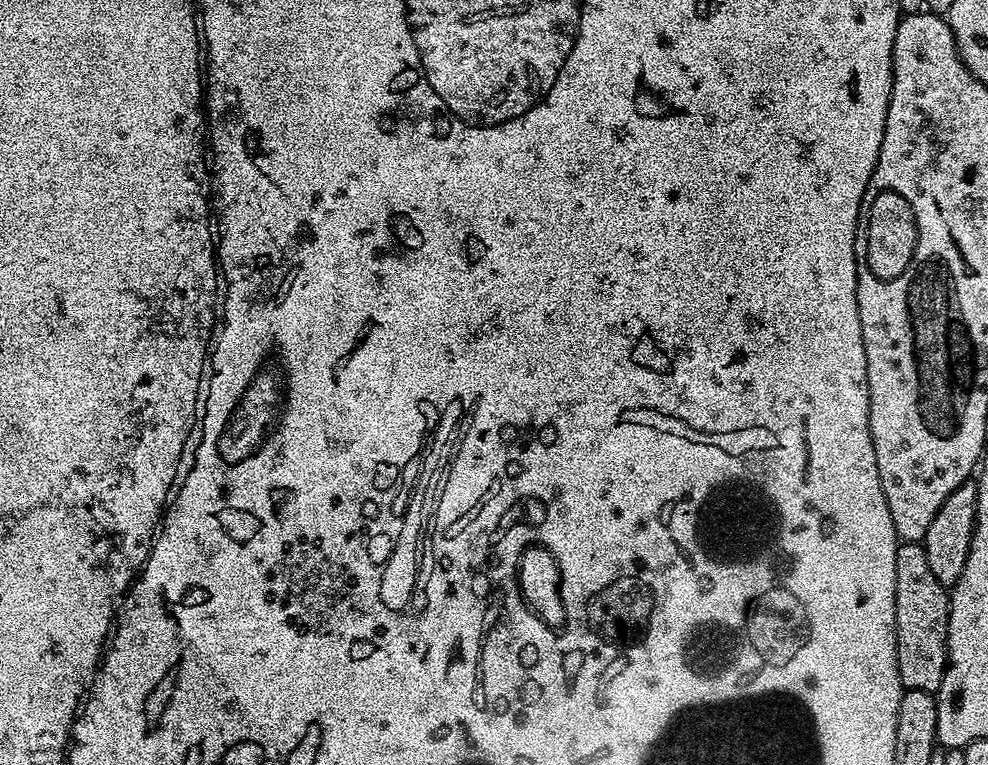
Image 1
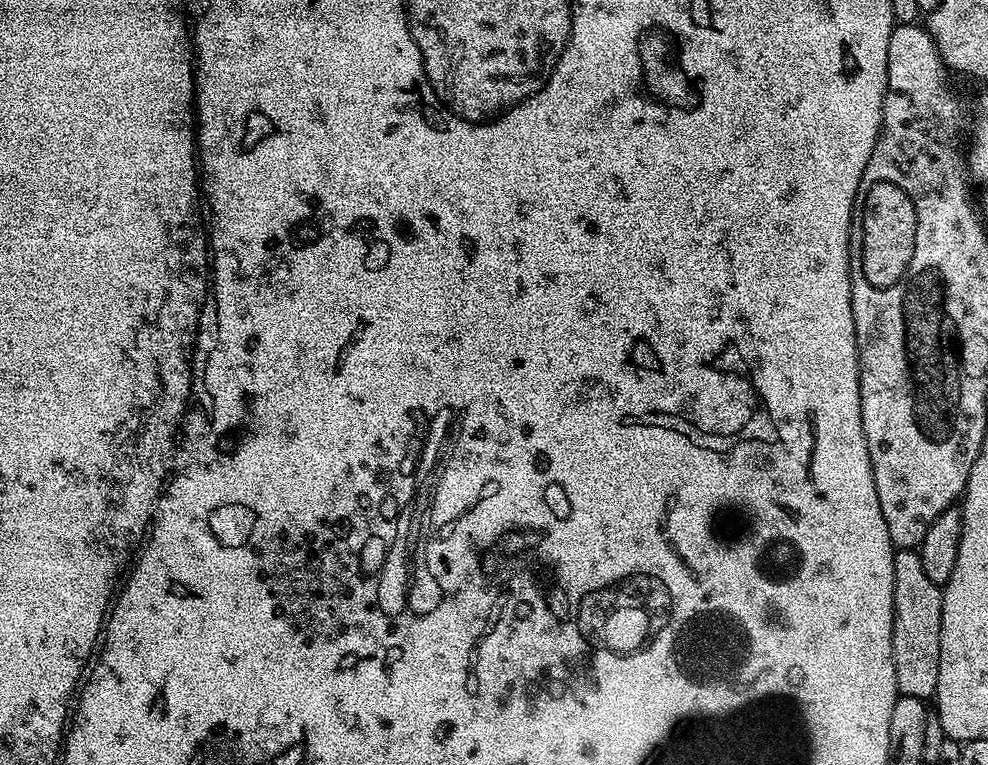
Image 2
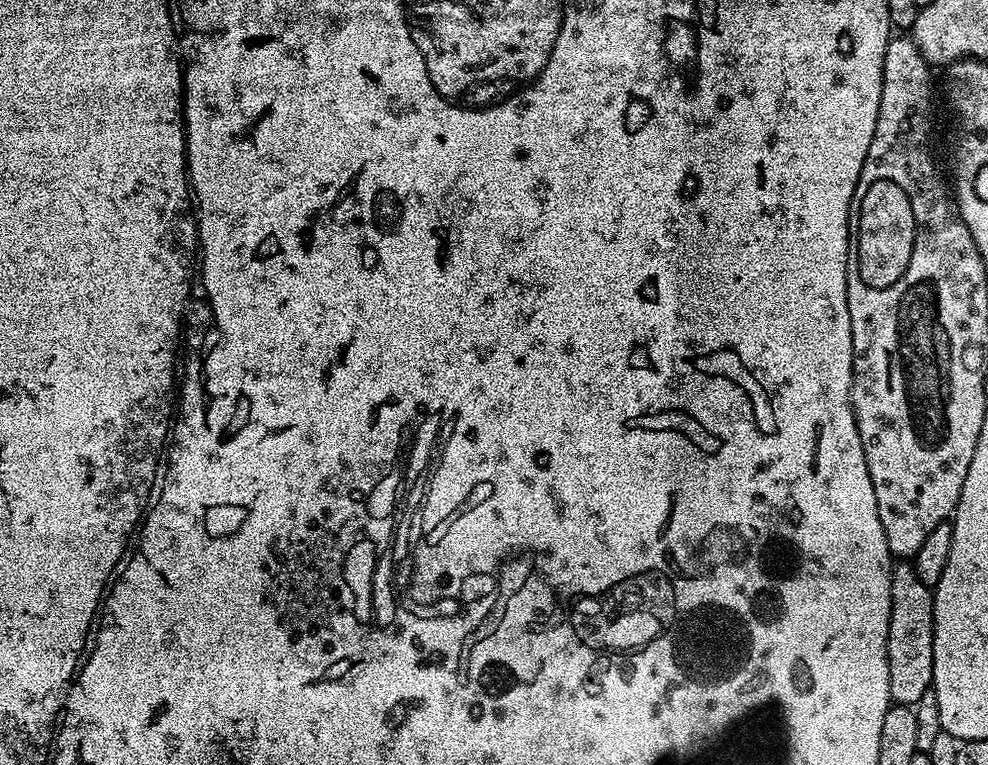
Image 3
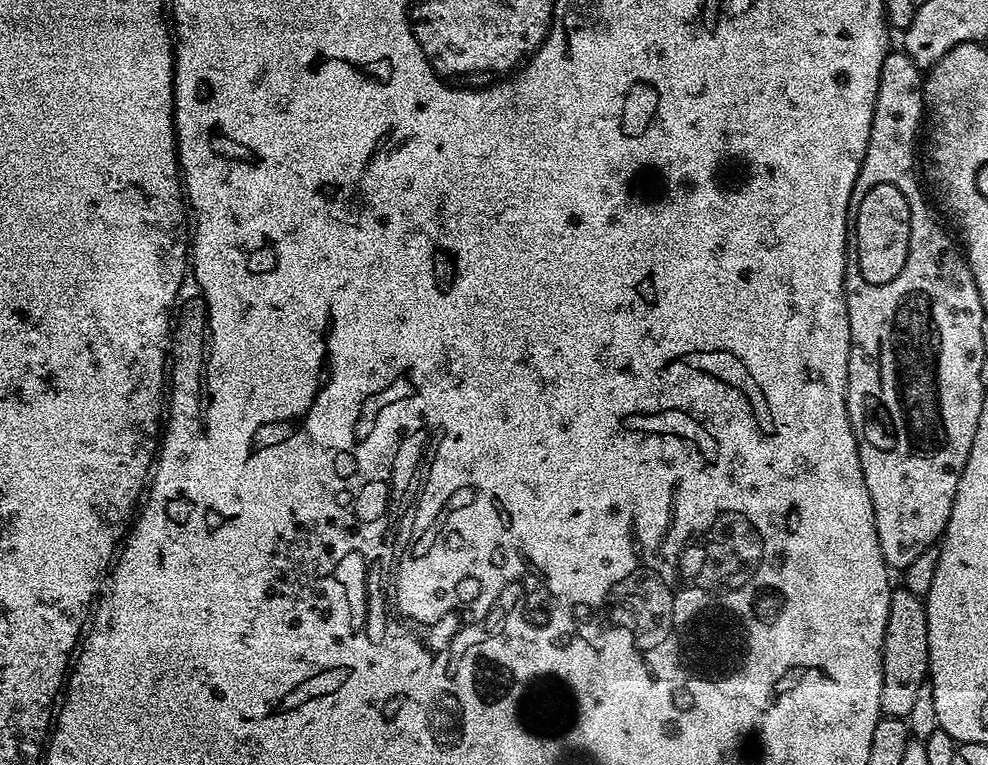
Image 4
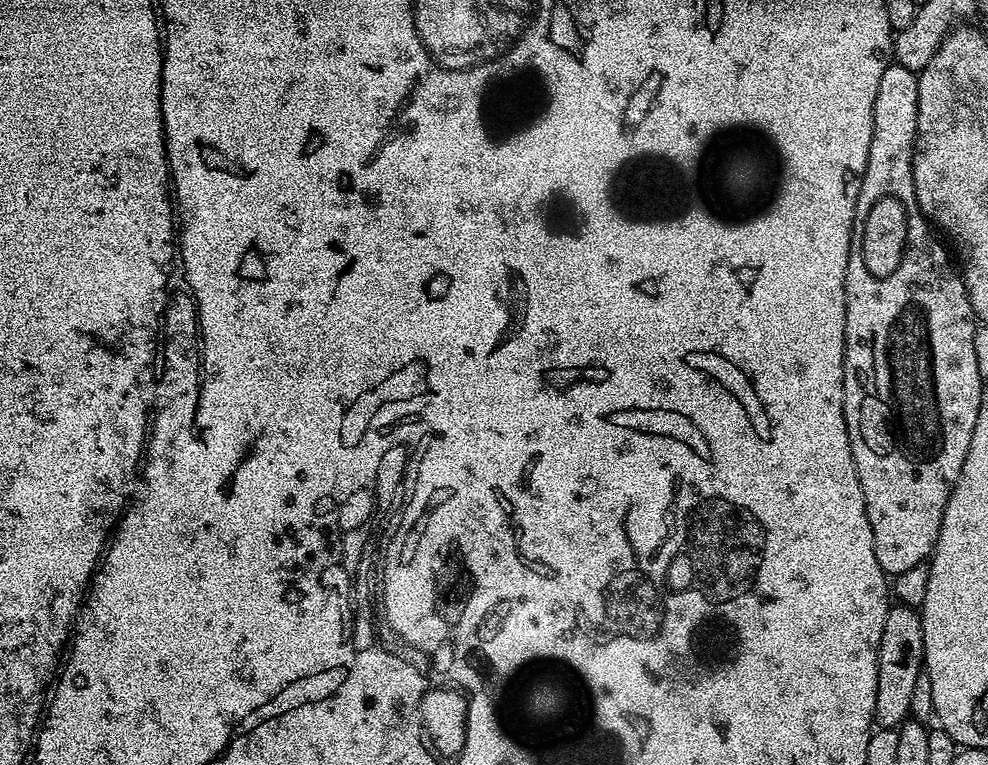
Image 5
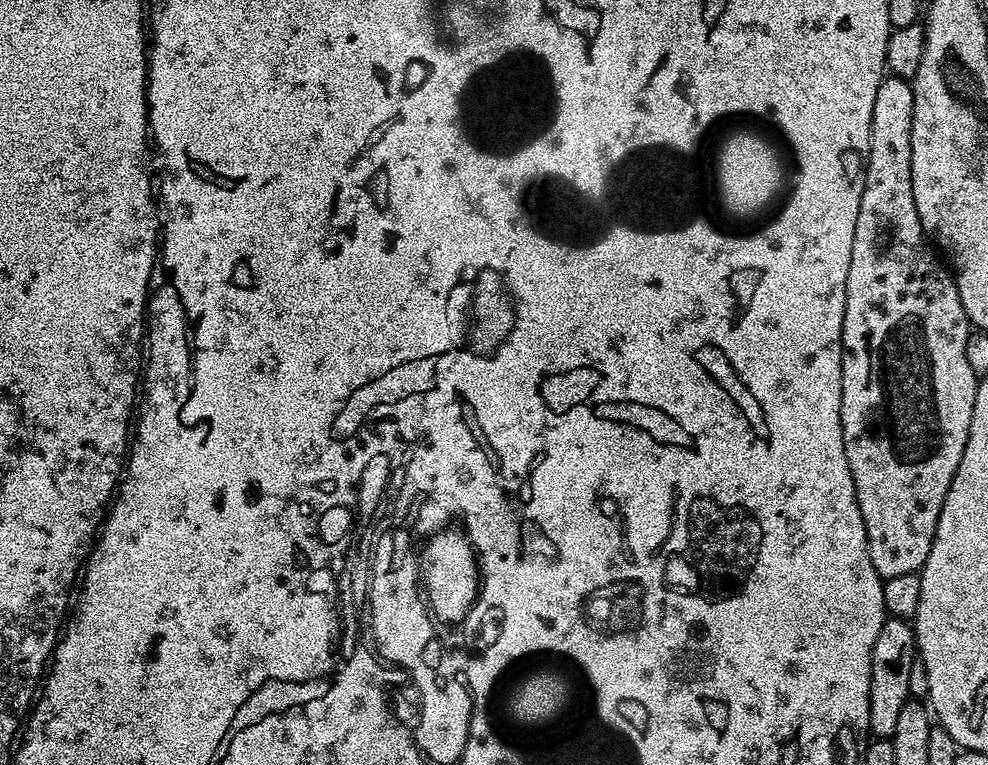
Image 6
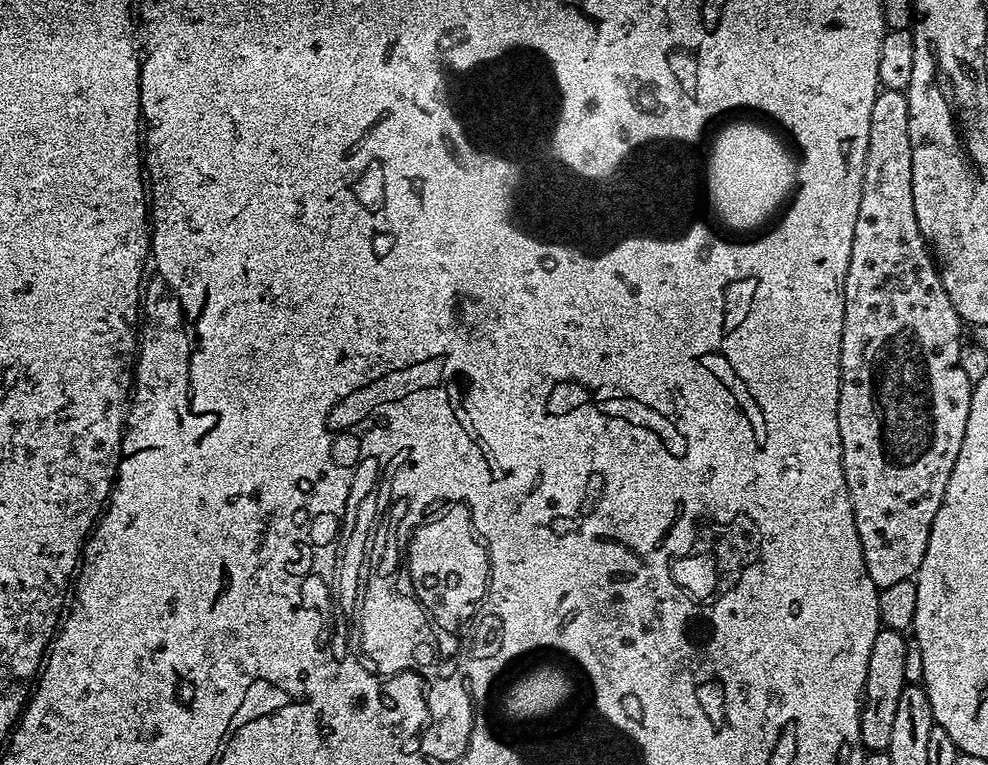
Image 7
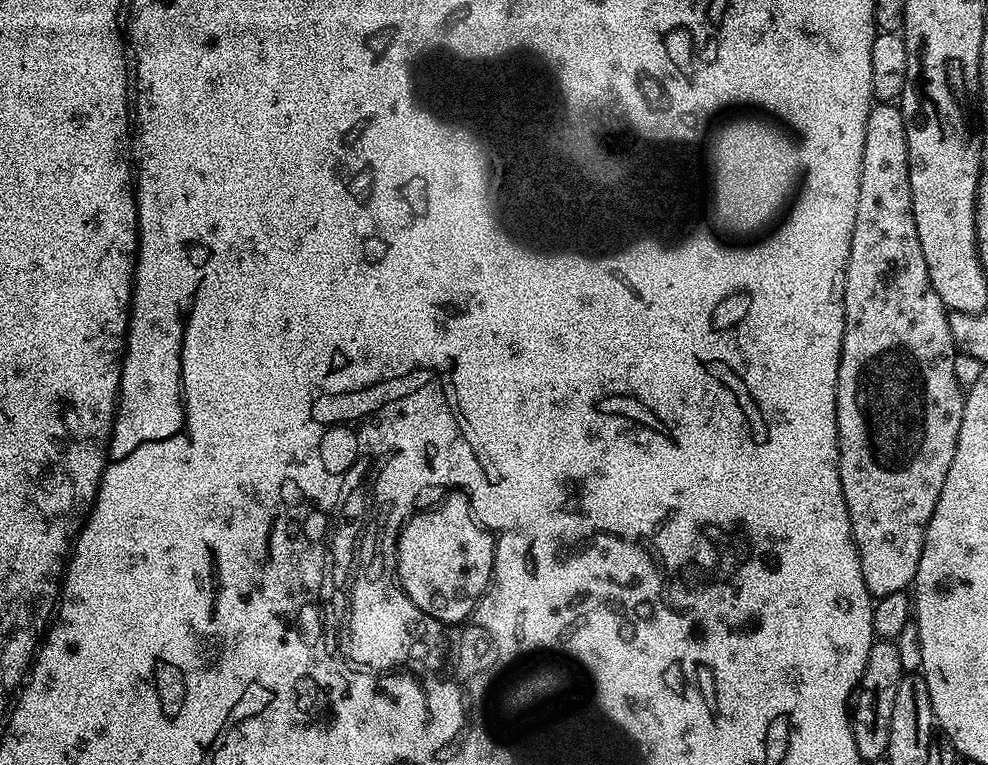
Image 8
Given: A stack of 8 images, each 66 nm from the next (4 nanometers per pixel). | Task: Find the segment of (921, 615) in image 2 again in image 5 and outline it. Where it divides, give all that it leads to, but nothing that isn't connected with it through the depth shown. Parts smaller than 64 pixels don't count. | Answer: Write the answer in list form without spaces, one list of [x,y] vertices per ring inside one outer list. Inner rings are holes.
[[[893,603],[882,626],[878,650],[878,694],[874,720],[879,727],[899,729],[909,719],[914,685],[923,672],[924,639],[920,613],[908,604]]]

